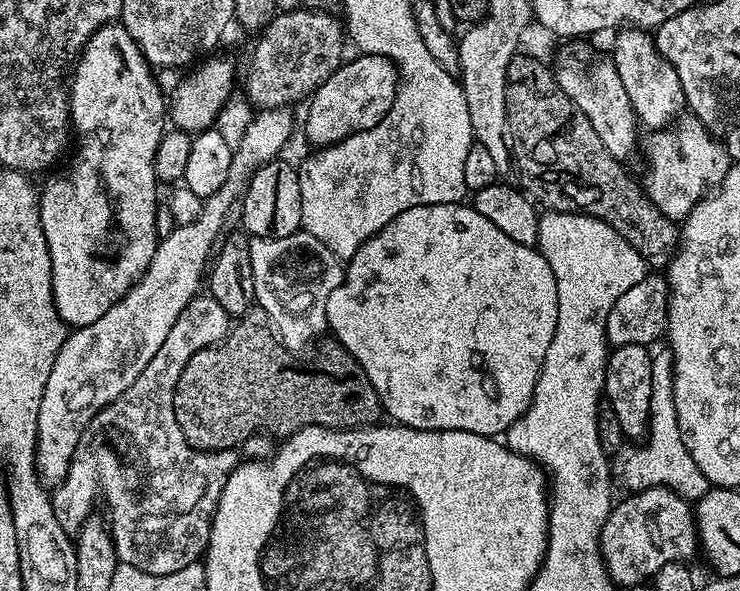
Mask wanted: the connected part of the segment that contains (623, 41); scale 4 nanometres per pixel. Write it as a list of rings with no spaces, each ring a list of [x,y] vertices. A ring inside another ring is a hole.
[[[625,26],[615,33],[610,59],[626,86],[630,106],[636,111],[636,119],[648,130],[664,130],[685,111],[684,91],[678,78],[678,70],[662,58],[651,31]]]

